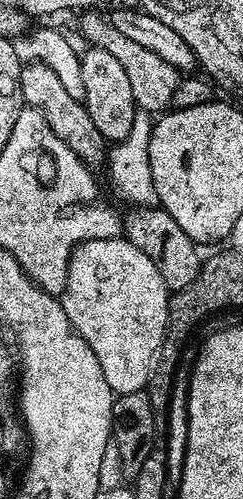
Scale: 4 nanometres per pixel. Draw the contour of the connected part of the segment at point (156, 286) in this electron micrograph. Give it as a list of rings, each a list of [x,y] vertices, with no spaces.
[[[124,236],[81,242],[73,249],[69,261],[69,283],[59,297],[71,328],[89,345],[91,352],[95,352],[95,360],[99,360],[99,368],[103,368],[103,376],[114,395],[146,389],[153,363],[165,343],[171,297],[171,292],[163,284],[163,276],[159,276],[159,268],[151,264],[151,259]]]

